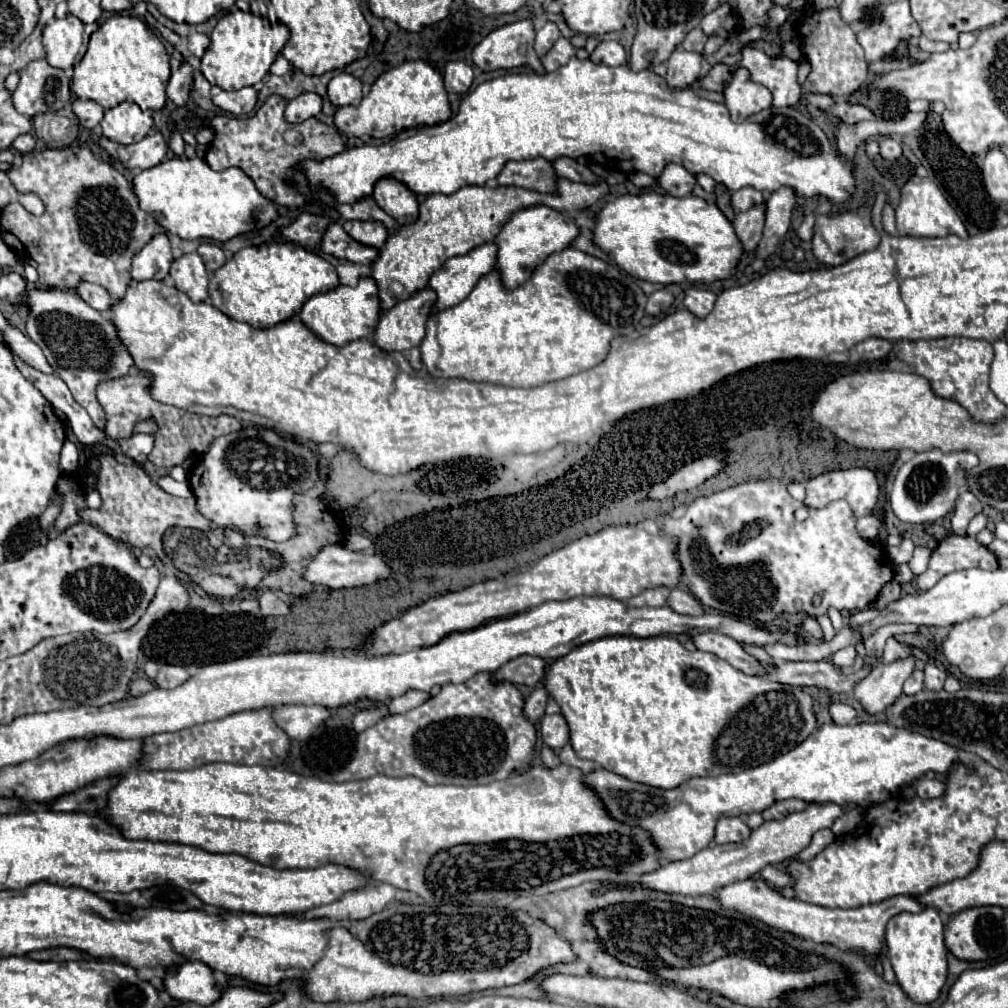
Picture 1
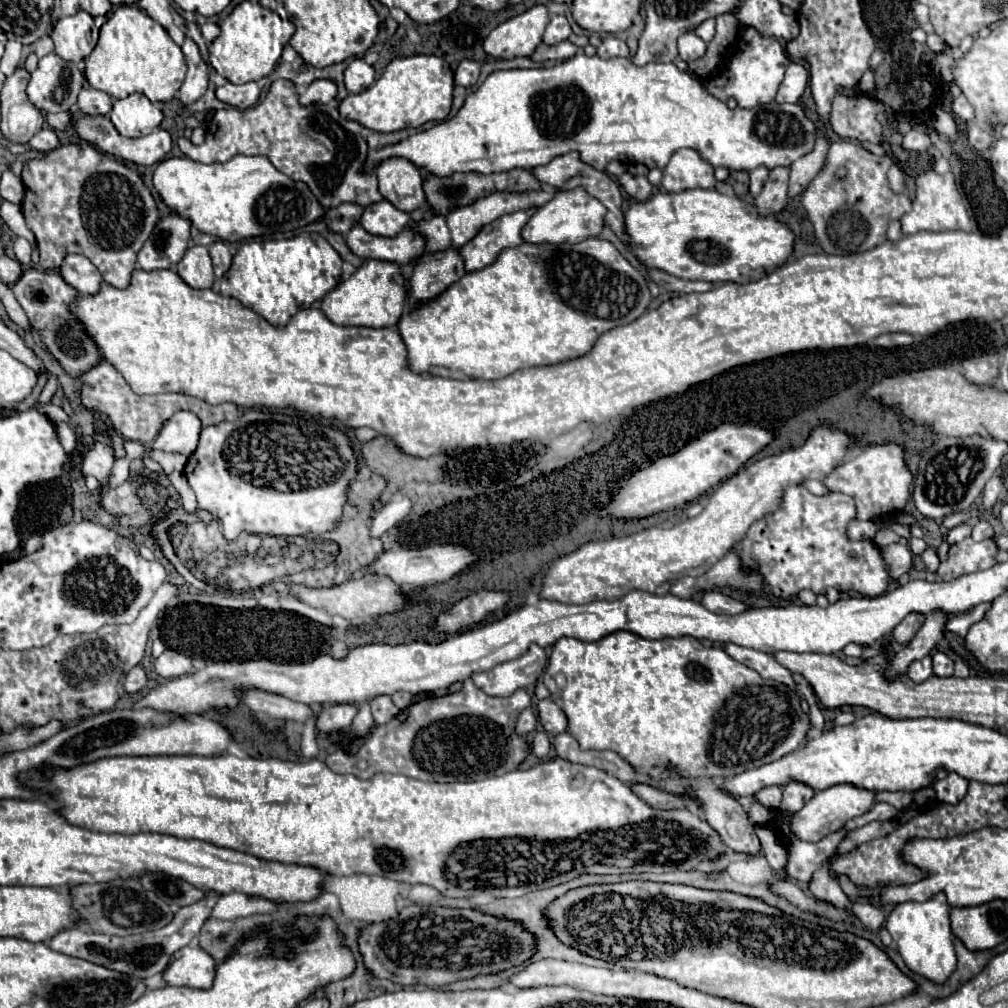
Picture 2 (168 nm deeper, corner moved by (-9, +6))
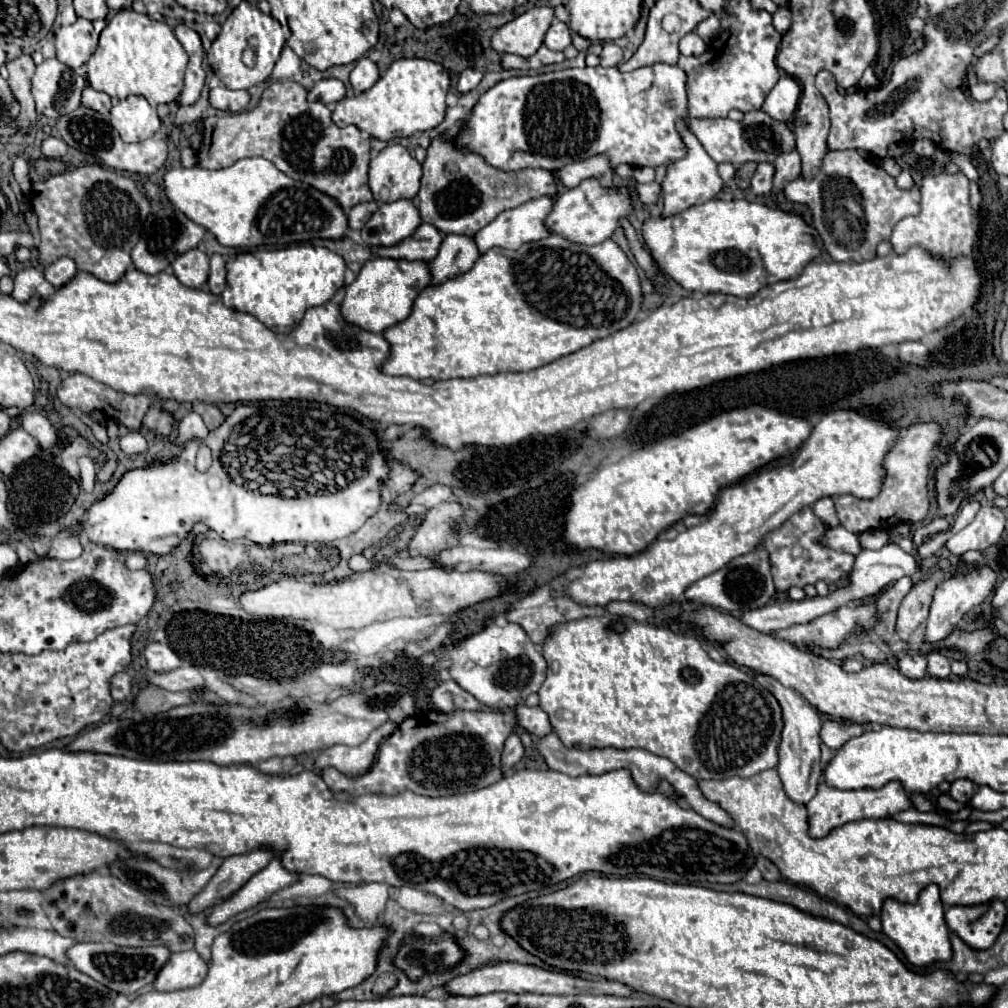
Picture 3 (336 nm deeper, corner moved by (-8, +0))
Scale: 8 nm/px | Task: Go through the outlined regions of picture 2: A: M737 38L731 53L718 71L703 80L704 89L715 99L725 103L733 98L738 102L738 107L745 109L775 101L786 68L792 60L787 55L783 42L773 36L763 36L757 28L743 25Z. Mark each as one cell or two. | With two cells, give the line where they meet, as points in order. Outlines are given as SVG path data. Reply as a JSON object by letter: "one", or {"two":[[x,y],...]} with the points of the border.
{"A":"one"}

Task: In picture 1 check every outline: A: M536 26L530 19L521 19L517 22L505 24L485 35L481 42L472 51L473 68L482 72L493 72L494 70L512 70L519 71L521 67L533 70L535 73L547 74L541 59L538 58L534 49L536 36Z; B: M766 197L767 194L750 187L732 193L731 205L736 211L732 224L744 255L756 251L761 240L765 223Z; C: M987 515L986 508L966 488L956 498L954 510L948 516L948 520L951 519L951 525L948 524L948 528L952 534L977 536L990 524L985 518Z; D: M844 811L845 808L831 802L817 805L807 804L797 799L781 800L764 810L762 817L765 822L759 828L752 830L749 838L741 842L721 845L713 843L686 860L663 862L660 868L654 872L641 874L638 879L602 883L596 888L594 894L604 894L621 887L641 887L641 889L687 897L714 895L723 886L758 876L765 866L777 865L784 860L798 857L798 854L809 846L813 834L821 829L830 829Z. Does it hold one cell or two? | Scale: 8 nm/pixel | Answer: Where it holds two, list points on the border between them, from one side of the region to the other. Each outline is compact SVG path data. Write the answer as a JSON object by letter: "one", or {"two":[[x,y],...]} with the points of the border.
{"A":"one","B":{"two":[[763,205],[754,205],[750,209],[736,213]]},"C":{"two":[[985,512],[977,513],[968,522],[966,534]]},"D":{"two":[[808,804],[801,811],[789,813],[780,819],[765,821]]}}

